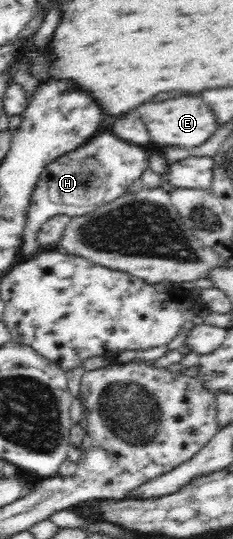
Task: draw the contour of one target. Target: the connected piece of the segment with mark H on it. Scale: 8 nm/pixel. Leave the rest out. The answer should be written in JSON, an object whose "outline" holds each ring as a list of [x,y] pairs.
{"outline":[[[101,133],[85,145],[63,154],[45,166],[44,173],[40,175],[33,189],[29,209],[25,215],[19,251],[20,261],[41,253],[43,245],[38,242],[36,235],[48,219],[55,216],[81,217],[126,194],[127,187],[138,183],[143,171],[149,167],[147,149],[149,147],[131,145],[115,137],[113,133]]]}

